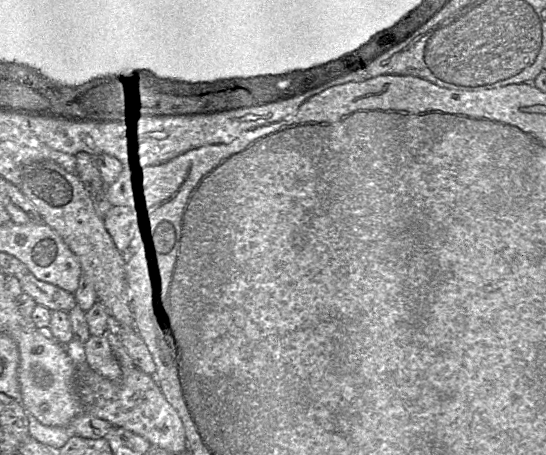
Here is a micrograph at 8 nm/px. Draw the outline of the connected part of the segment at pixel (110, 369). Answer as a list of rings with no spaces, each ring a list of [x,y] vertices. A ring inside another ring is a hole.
[[[108,333],[93,335],[83,343],[84,364],[98,374],[116,379],[121,376],[121,365],[113,354]]]

